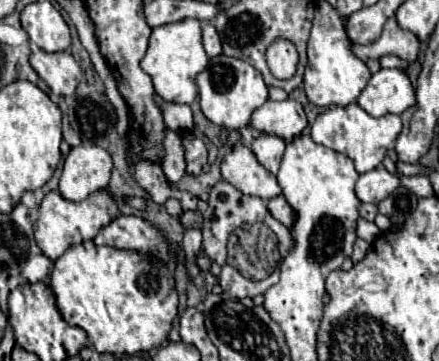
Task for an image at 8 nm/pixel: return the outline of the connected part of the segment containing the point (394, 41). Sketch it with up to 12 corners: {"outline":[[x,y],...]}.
{"outline":[[388,18],[378,42],[354,44],[360,60],[394,54],[412,62],[420,40]]}

